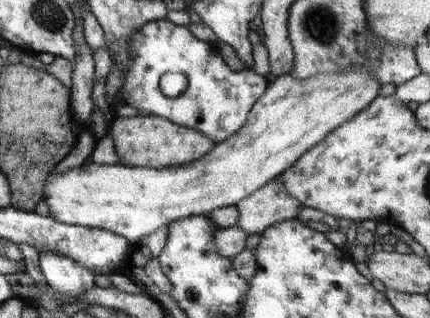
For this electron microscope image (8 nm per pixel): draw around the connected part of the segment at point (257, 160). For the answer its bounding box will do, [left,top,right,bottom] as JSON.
[44,65,381,242]

